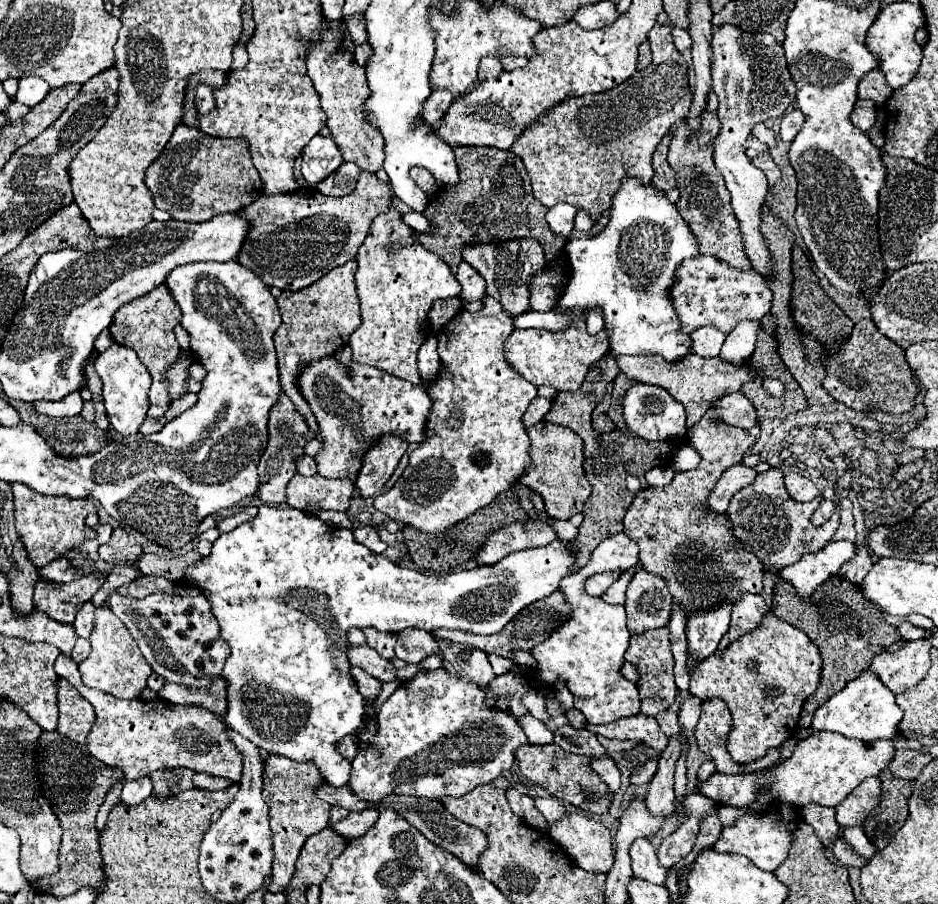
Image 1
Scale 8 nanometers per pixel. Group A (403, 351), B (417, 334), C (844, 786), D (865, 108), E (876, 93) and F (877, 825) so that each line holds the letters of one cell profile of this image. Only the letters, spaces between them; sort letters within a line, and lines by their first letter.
A B
C
D
E
F

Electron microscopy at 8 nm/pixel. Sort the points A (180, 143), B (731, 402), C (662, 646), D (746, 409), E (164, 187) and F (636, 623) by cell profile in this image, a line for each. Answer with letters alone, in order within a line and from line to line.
A E
B D
C
F

